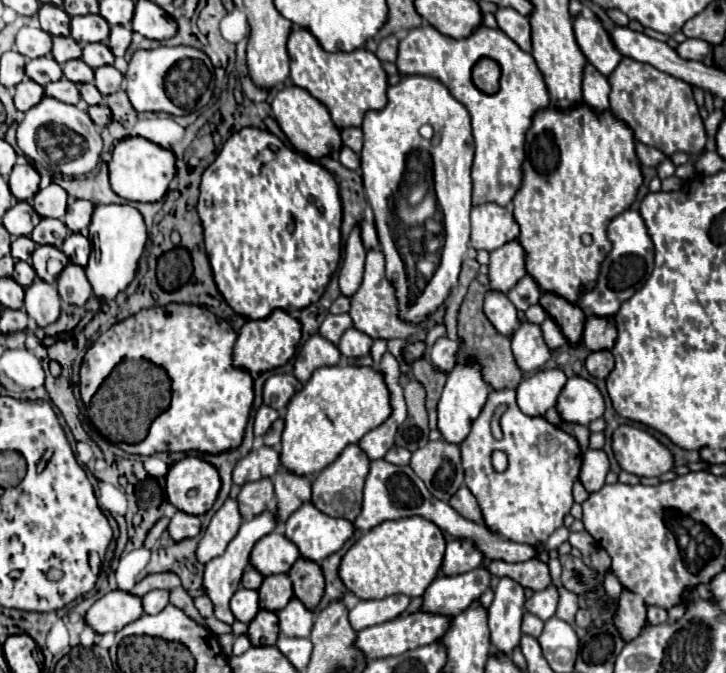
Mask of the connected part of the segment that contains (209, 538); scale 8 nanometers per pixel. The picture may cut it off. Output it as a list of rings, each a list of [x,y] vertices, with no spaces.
[[[228,498],[224,502],[224,506],[214,514],[210,526],[206,528],[206,534],[202,536],[200,544],[198,544],[198,560],[200,562],[210,562],[212,558],[224,554],[226,546],[230,544],[230,540],[236,536],[240,524],[242,524],[242,514],[240,514],[240,506],[236,498]]]

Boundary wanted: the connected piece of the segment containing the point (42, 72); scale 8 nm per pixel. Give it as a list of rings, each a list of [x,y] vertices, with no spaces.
[[[42,56],[26,62],[26,76],[40,86],[46,86],[48,82],[62,78],[62,68],[52,56]]]

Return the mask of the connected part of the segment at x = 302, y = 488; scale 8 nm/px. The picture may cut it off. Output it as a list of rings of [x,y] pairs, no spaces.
[[[284,466],[278,470],[278,474],[272,476],[276,498],[278,498],[278,512],[280,512],[280,528],[290,518],[294,510],[298,510],[304,502],[312,496],[312,478],[310,476],[298,476],[286,470]]]

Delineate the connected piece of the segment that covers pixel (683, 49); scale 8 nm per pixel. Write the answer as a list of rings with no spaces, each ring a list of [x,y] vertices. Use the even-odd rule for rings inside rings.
[[[686,40],[676,48],[676,52],[686,60],[704,60],[710,52],[710,44],[704,40]]]

